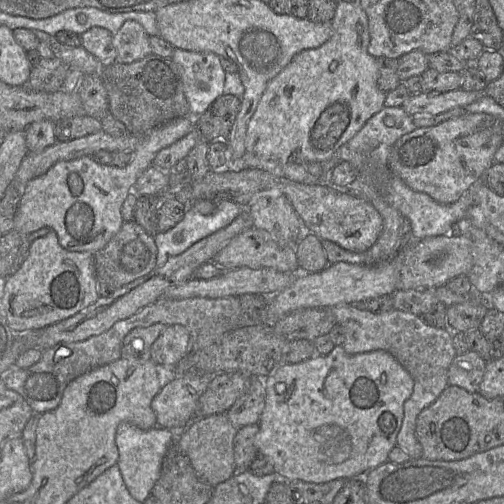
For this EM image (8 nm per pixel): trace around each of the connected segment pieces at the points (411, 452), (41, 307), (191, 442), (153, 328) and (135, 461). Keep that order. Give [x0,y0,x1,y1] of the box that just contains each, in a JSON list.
[[330,304,457,459],[3,230,100,334],[175,413,237,487],[121,323,166,359],[115,422,174,503]]

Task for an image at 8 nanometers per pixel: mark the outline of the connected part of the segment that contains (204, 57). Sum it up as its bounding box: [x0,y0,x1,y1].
[171,48,226,117]

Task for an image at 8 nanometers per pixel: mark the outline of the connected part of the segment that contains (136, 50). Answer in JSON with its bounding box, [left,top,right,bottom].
[112,21,152,64]

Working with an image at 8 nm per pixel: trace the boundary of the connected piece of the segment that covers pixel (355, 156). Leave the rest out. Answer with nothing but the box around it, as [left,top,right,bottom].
[336,107,473,240]

